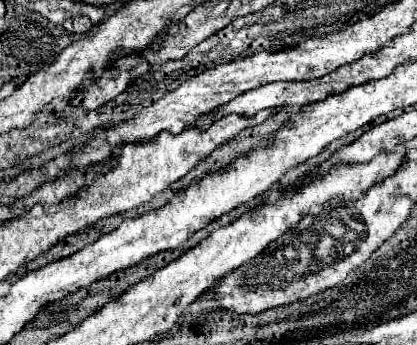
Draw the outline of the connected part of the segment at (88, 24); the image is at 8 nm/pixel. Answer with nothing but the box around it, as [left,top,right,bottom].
[63,16,93,34]

